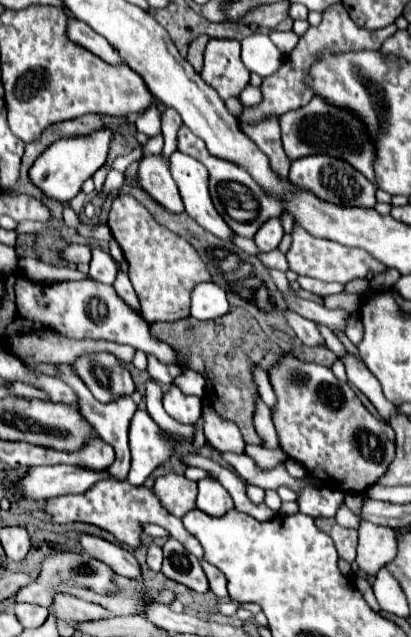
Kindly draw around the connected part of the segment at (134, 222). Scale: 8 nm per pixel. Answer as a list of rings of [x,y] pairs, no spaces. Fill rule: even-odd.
[[[120,194],[110,212],[108,226],[120,244],[126,262],[132,286],[140,300],[140,312],[148,322],[166,320],[174,322],[190,316],[190,292],[196,284],[208,282],[210,274],[196,250],[178,234],[160,226],[150,212],[138,204],[132,196]]]

